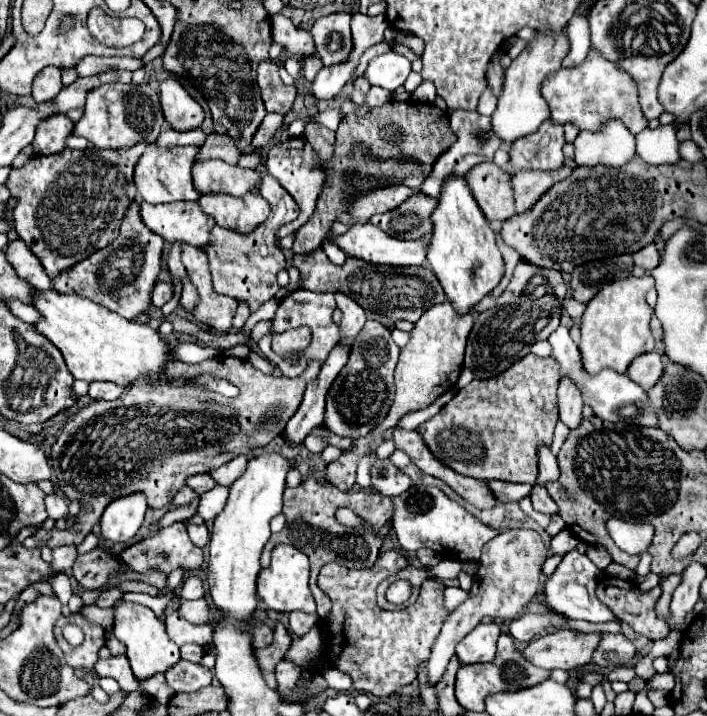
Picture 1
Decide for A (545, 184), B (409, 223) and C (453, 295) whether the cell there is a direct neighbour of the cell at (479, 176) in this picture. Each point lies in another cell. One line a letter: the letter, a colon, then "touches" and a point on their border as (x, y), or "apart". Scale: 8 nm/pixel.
A: touches (512, 195)
B: apart
C: touches (477, 202)

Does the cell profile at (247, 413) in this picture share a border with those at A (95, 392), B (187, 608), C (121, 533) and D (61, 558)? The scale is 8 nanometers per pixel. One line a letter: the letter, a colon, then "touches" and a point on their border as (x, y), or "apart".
A: touches (105, 400)
B: apart
C: touches (122, 497)
D: touches (63, 545)

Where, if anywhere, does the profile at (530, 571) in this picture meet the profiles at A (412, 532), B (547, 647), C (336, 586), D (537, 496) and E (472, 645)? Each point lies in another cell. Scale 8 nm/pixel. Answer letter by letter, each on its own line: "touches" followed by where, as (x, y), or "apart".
A: touches (485, 544)
B: apart
C: touches (437, 636)
D: apart
E: touches (465, 636)

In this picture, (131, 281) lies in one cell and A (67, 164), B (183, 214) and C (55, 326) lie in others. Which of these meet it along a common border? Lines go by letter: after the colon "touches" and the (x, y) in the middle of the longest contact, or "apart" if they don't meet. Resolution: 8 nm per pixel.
A: touches (101, 246)
B: touches (149, 227)
C: touches (93, 301)

